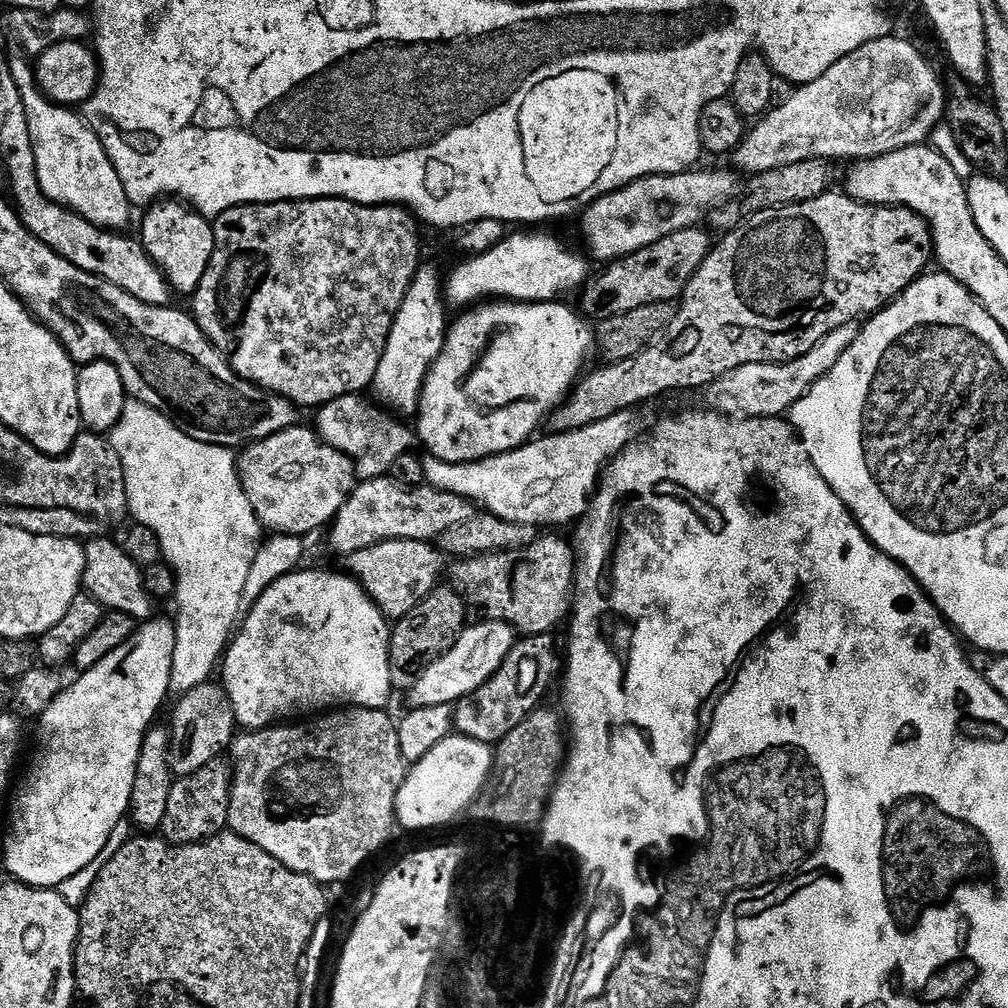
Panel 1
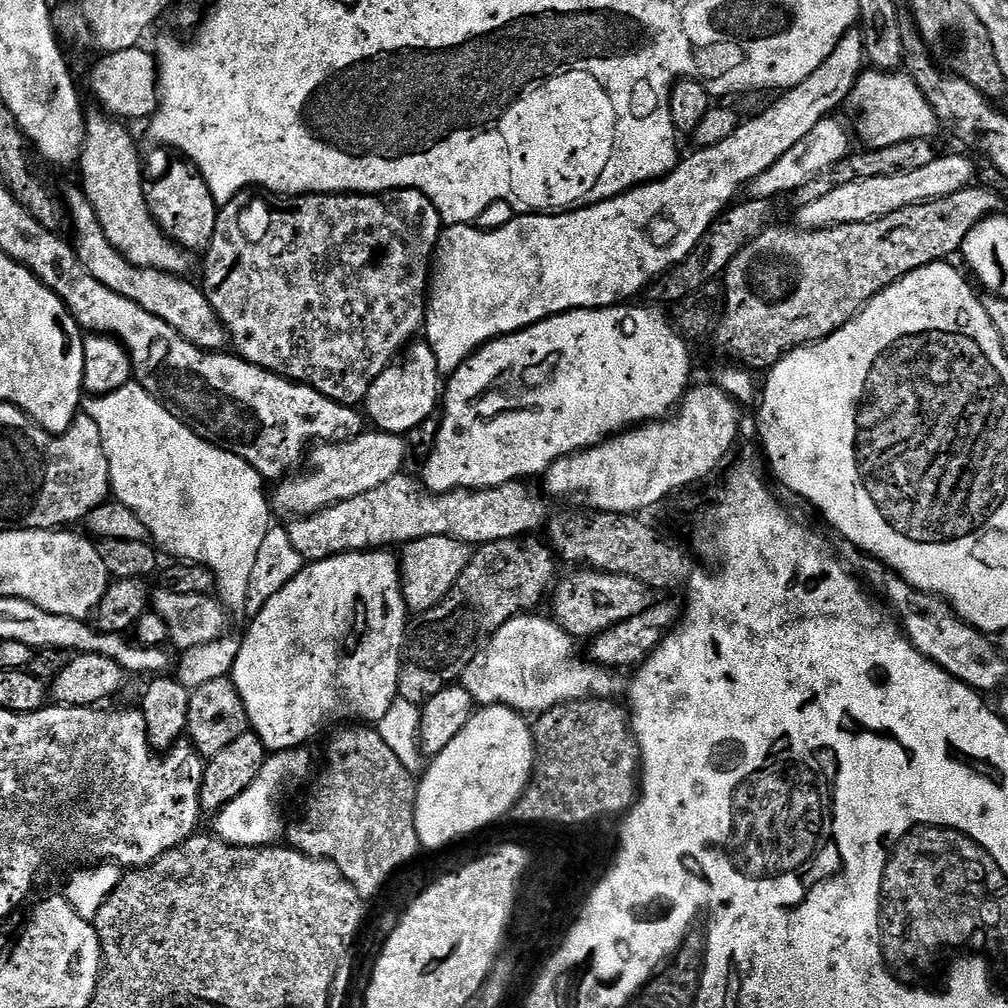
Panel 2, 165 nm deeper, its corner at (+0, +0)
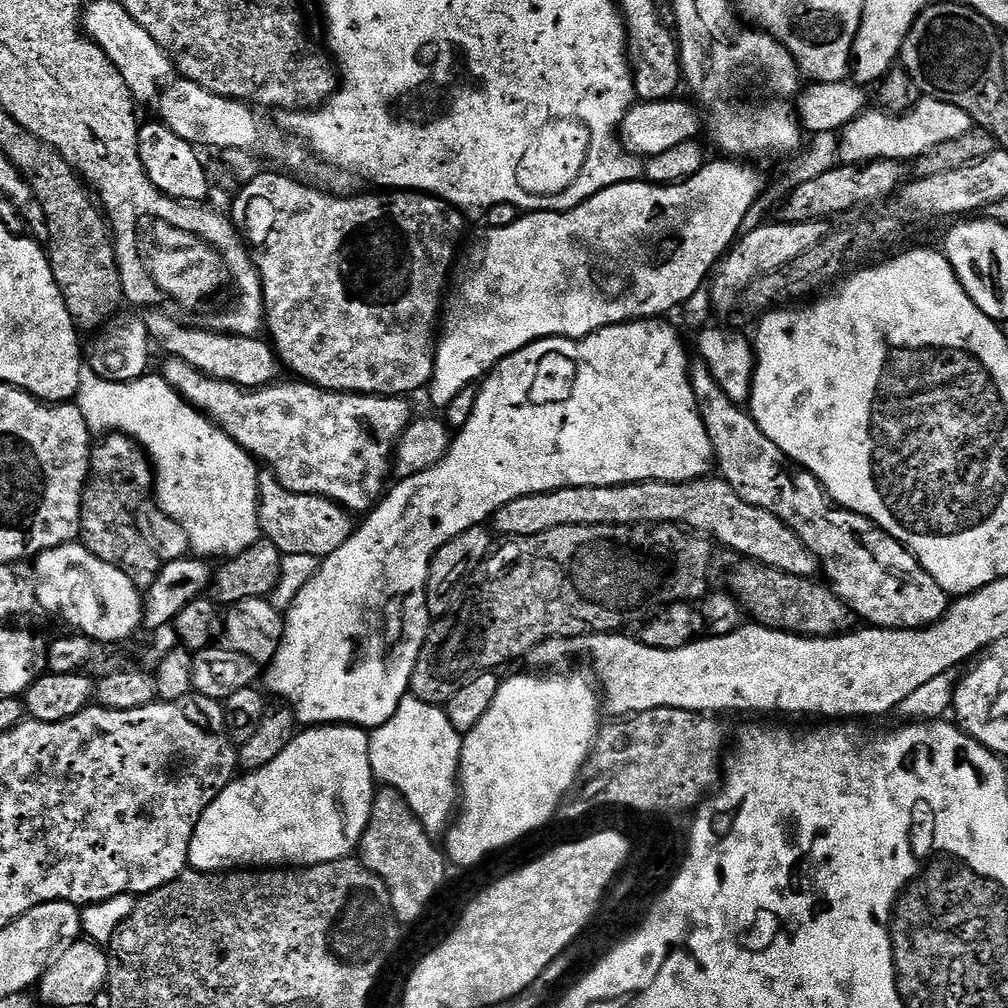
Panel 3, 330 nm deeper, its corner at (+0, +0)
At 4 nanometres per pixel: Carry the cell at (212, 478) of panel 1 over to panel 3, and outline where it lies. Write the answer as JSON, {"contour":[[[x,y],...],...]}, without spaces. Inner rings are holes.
{"contour":[[[80,369],[80,381],[74,397],[89,429],[96,434],[129,436],[146,453],[154,473],[154,503],[186,532],[189,549],[197,557],[227,558],[244,552],[262,539],[260,531],[260,472],[248,451],[216,427],[198,408],[192,407],[164,381],[163,375],[145,374],[130,382],[110,382],[98,378],[92,369]]]}

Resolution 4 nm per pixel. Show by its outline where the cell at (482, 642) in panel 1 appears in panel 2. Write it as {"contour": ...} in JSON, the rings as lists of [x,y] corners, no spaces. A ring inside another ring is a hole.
{"contour":[[[521,614],[506,622],[494,633],[478,655],[466,666],[462,677],[464,689],[472,695],[480,706],[503,704],[505,708],[515,708],[521,714],[539,714],[559,704],[569,704],[575,700],[612,698],[617,694],[613,669],[595,662],[587,662],[576,656],[577,641],[566,630],[557,626],[547,615]]]}

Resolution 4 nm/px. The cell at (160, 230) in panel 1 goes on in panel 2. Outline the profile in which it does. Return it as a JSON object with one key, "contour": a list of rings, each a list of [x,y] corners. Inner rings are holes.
{"contour":[[[183,158],[176,161],[144,190],[144,201],[156,225],[181,248],[200,254],[214,238],[218,206],[210,194],[210,186],[200,177],[200,171]],[[200,252],[200,253],[199,253]]]}

